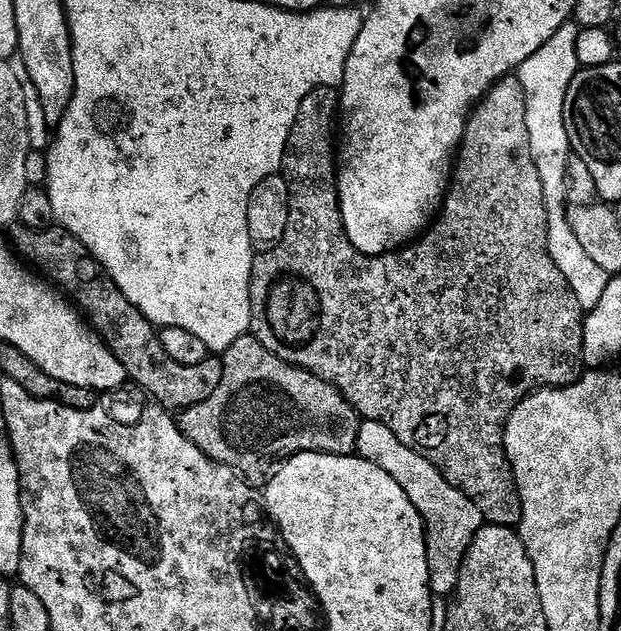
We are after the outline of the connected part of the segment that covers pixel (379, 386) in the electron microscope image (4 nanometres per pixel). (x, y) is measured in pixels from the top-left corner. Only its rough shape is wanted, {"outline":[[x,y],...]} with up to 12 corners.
{"outline":[[523,84],[360,254],[299,104],[251,333],[521,525],[505,425],[586,369]]}

